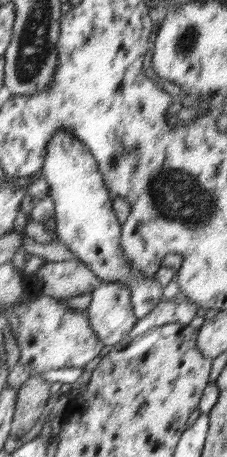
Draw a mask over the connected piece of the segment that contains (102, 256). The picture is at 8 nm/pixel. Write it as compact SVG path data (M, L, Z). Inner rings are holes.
M59 128L46 147L46 159L40 174L44 174L50 196L55 204L55 233L81 261L104 283L118 283L130 291L133 315L144 318L161 301L162 285L155 279L141 275L121 251L121 224L111 203L103 174L87 146L76 137Z

